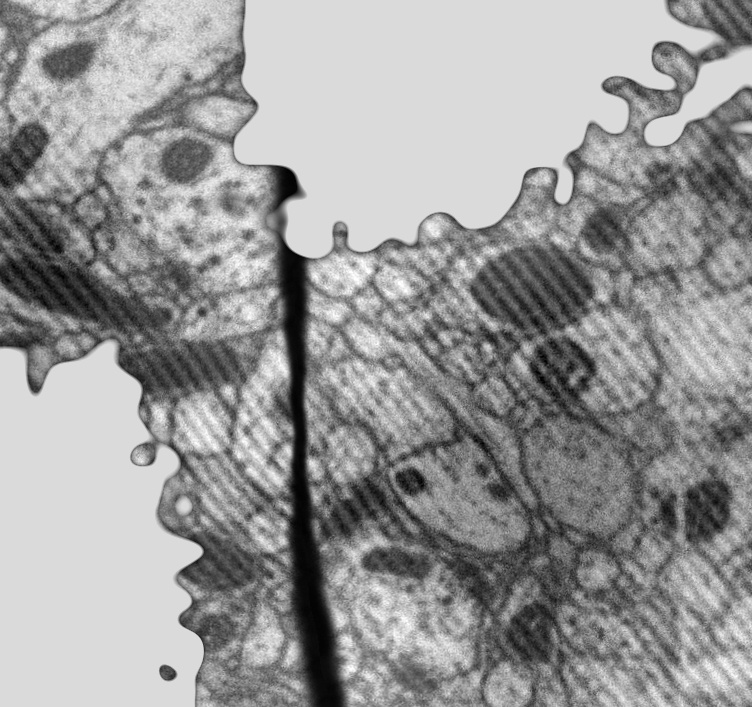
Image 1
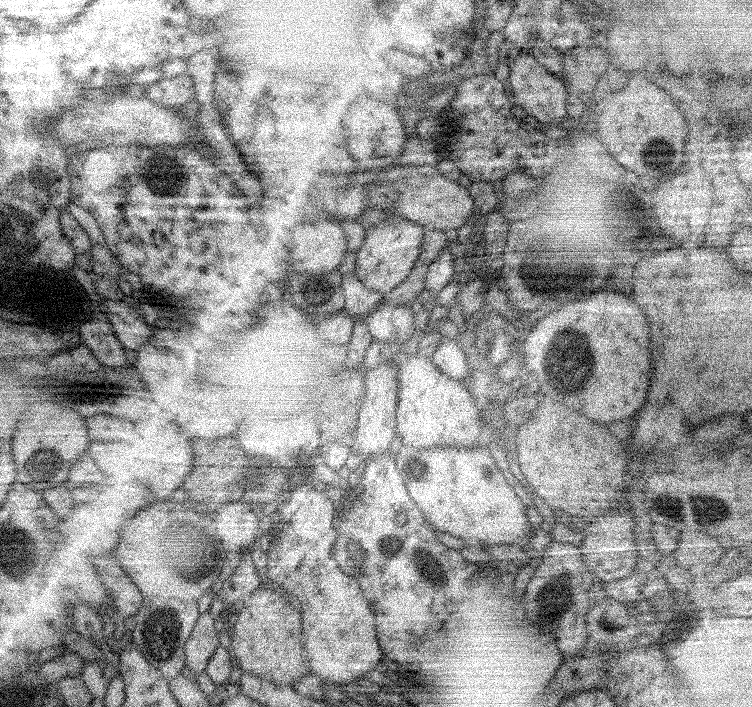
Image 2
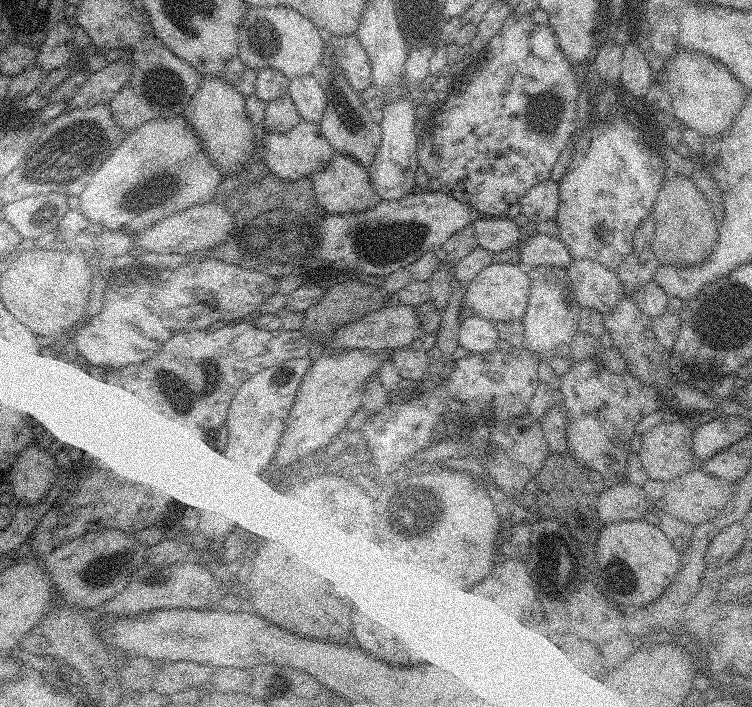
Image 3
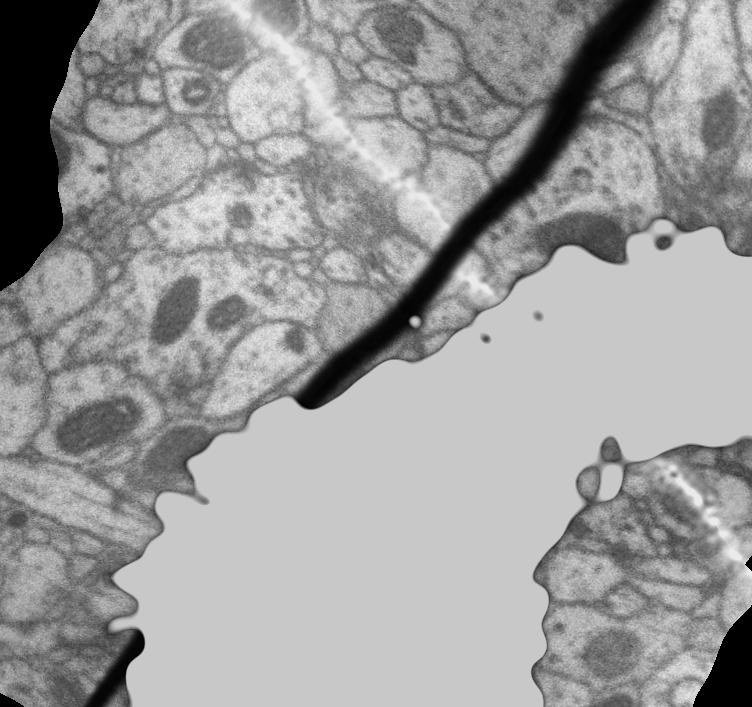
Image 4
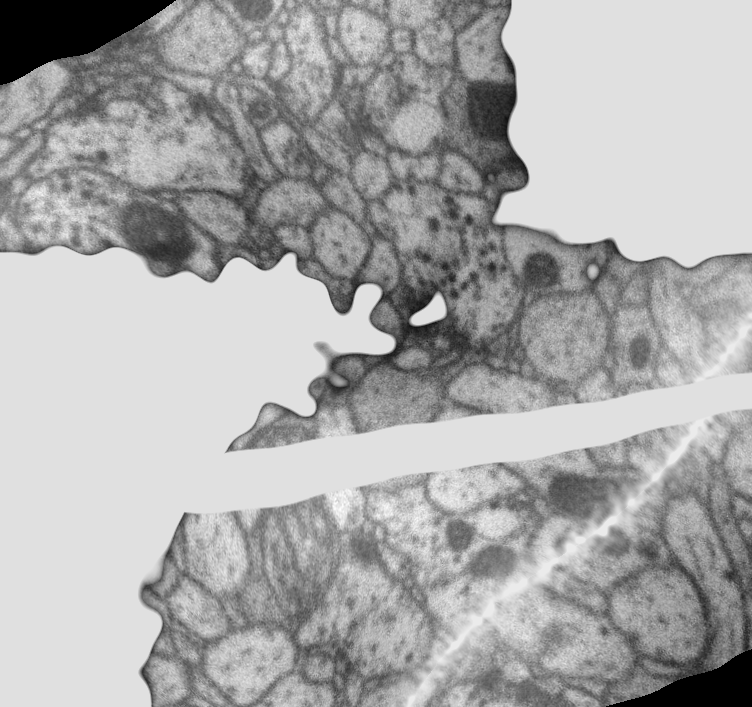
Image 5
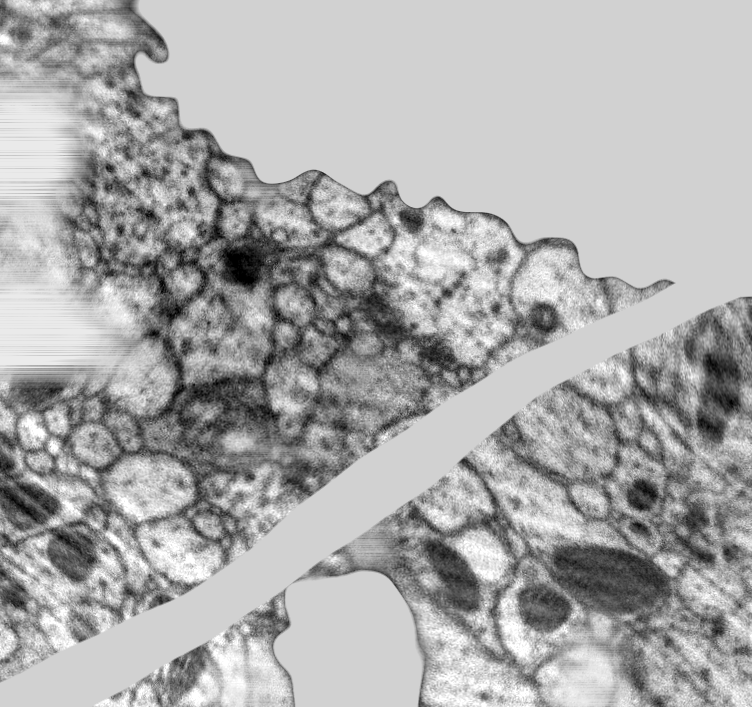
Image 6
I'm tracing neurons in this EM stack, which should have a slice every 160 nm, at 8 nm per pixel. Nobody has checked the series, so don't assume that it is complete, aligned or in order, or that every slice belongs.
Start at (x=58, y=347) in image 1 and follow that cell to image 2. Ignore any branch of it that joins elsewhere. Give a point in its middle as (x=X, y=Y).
(x=80, y=360)

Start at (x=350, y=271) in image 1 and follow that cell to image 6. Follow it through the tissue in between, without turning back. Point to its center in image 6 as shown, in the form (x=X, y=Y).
(x=337, y=201)

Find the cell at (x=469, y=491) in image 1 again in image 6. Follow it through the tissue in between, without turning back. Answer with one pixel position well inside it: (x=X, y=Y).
(x=447, y=497)

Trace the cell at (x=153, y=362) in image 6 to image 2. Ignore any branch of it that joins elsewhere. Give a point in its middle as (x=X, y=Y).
(x=164, y=461)

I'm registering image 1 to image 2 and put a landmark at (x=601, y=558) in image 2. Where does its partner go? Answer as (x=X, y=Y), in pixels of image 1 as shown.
(x=585, y=563)

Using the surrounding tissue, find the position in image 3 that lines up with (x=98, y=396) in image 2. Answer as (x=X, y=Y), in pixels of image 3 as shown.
(x=335, y=85)

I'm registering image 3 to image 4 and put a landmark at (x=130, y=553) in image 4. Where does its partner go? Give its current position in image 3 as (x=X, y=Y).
(x=224, y=659)

